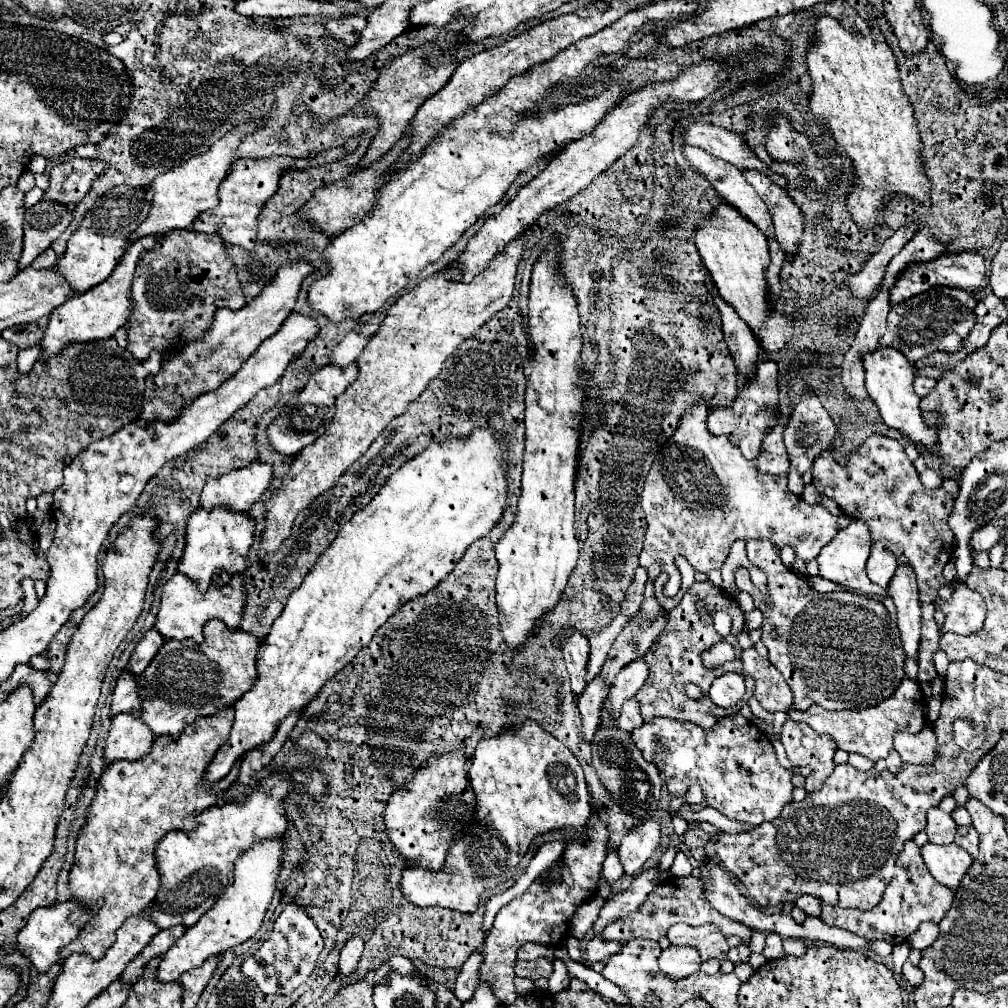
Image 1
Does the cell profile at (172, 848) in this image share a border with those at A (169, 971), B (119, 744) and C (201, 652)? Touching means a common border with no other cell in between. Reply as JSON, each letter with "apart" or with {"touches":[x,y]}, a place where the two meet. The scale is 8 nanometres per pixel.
{"A":{"touches":[232,876]},"B":"apart","C":"apart"}

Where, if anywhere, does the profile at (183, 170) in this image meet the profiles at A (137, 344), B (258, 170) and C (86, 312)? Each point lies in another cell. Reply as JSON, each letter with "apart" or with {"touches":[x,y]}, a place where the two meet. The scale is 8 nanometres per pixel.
{"A":{"touches":[173,229]},"B":{"touches":[216,194]},"C":{"touches":[143,236]}}

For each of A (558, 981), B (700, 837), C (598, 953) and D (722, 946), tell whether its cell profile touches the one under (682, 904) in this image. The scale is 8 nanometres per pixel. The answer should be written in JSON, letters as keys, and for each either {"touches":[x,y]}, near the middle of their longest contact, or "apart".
{"A":"apart","B":"apart","C":{"touches":[609,940]},"D":{"touches":[698,925]}}

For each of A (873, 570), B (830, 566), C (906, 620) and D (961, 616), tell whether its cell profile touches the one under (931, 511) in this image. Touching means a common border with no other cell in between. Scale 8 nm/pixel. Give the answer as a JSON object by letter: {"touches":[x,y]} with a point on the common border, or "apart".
{"A":{"touches":[888,550]},"B":{"touches":[867,525]},"C":{"touches":[919,603]},"D":{"touches":[933,603]}}

